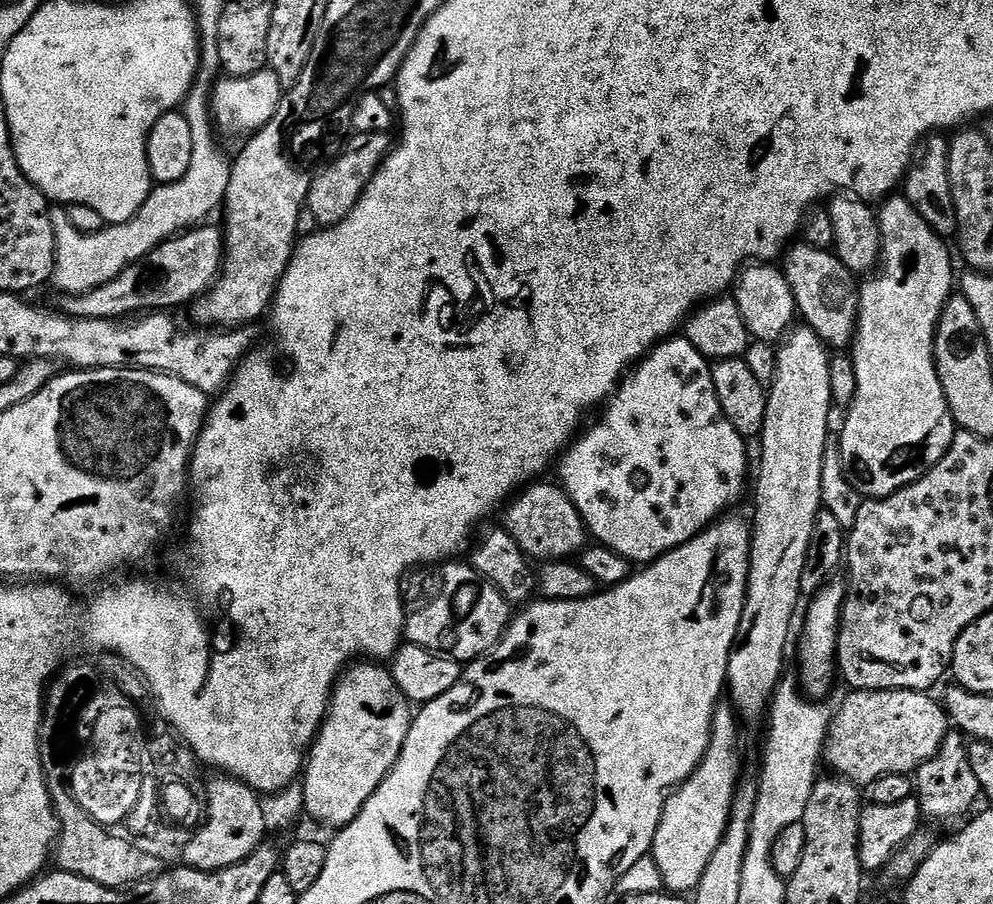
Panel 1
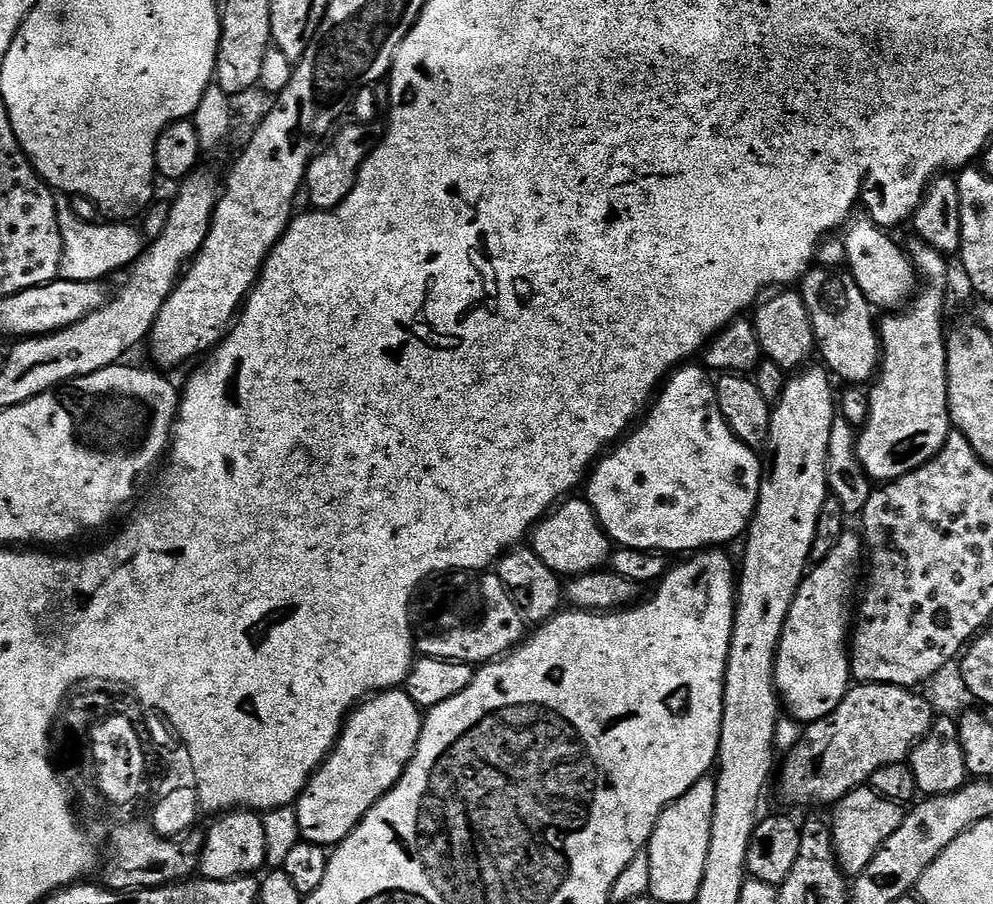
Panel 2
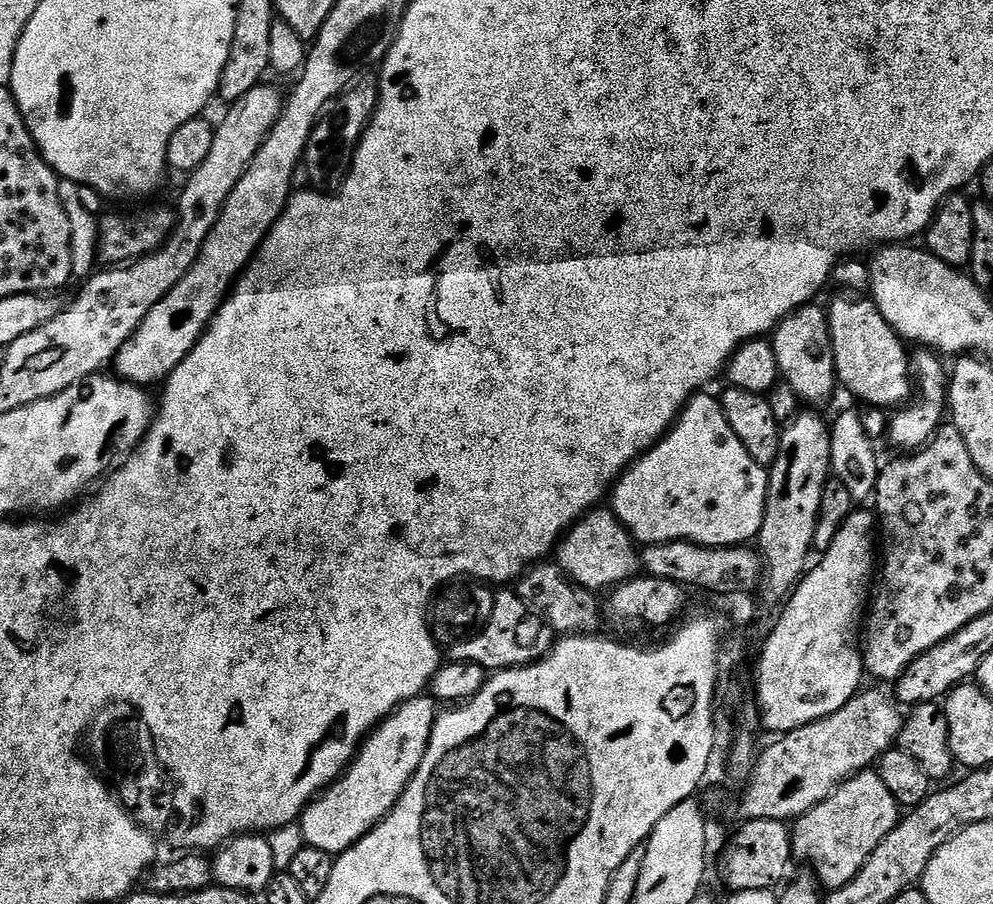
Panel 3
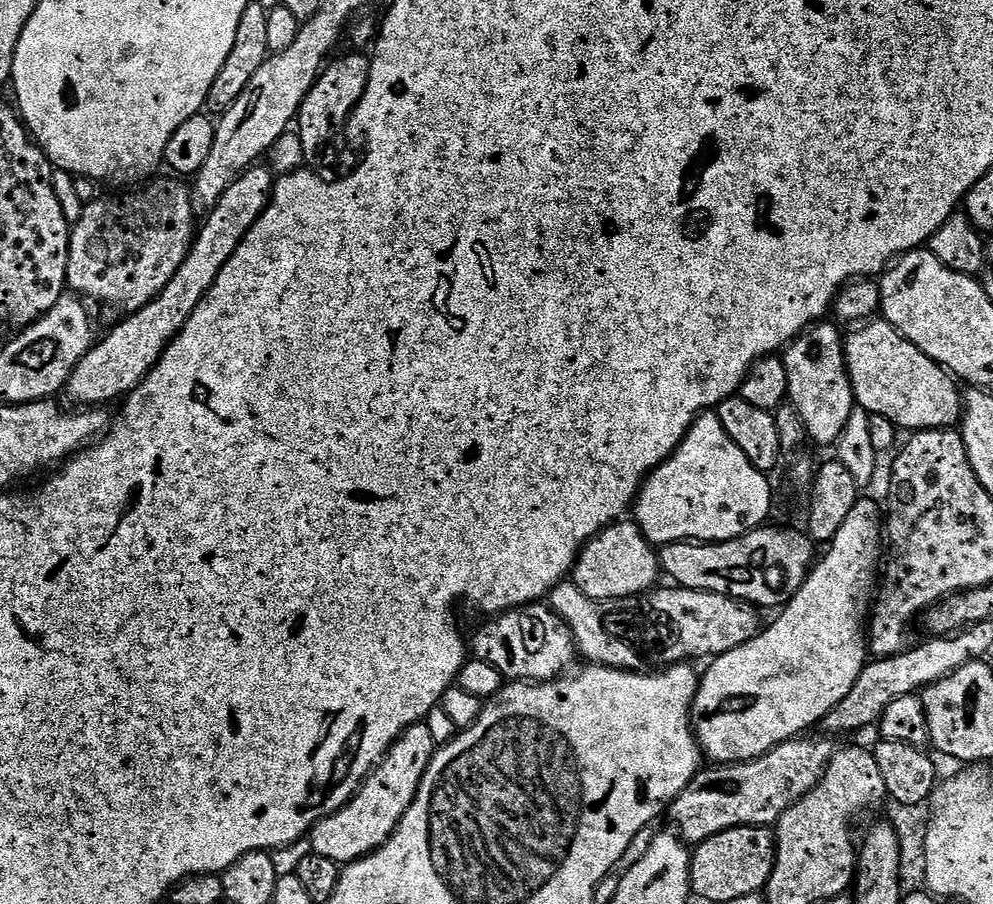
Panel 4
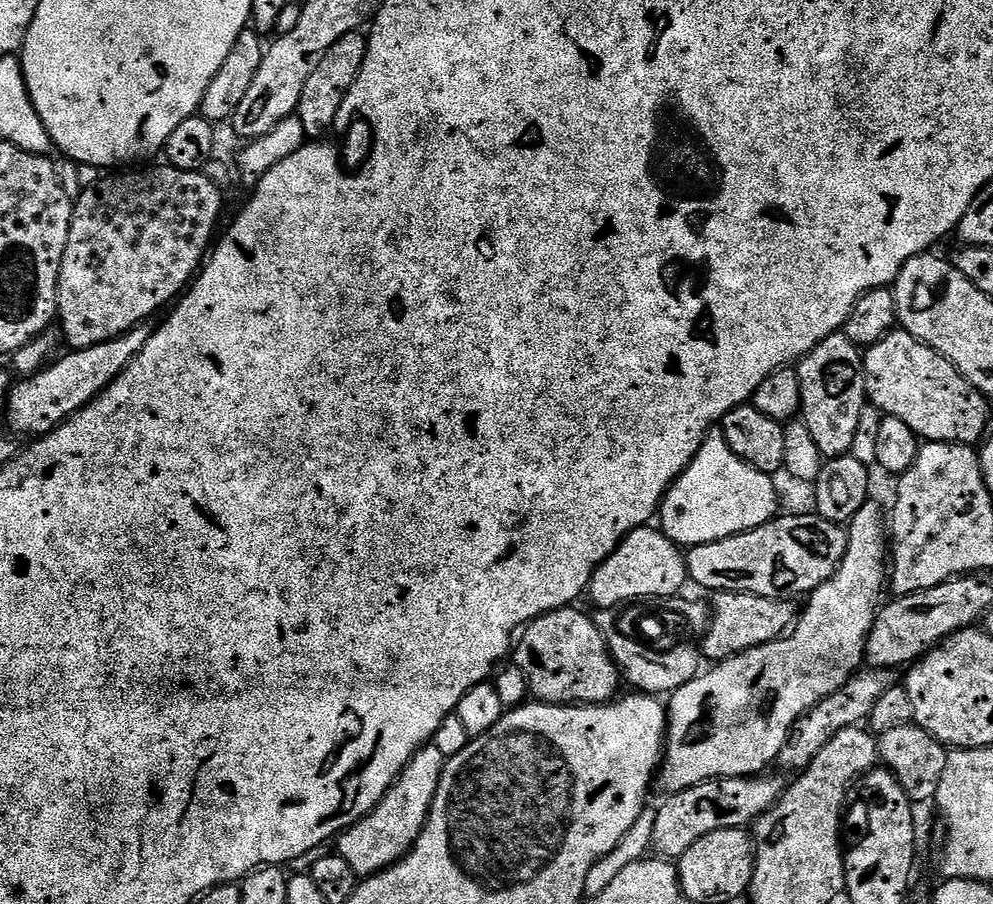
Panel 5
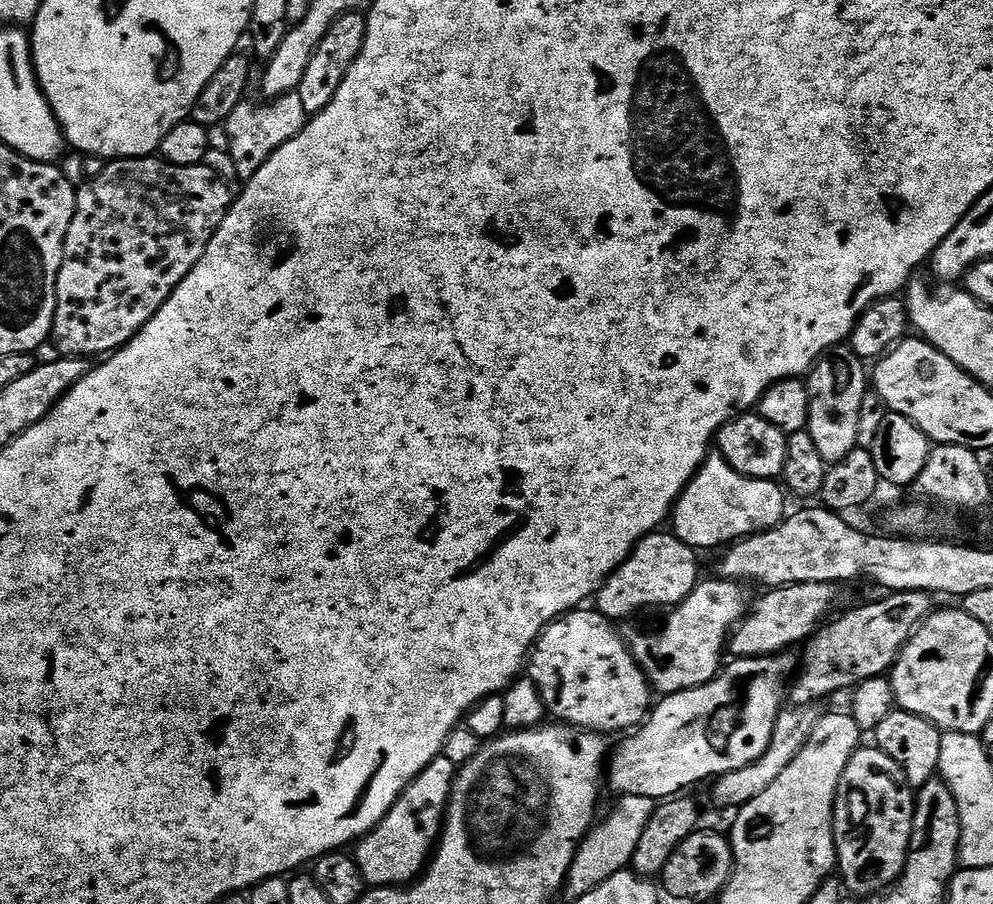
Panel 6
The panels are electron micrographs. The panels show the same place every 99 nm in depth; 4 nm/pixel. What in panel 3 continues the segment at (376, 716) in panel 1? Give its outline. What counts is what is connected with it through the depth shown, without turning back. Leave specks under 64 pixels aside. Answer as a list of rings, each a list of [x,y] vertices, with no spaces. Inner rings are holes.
[[[425,694],[401,704],[379,726],[373,728],[364,743],[361,744],[360,751],[357,752],[351,764],[344,769],[343,776],[328,785],[301,814],[298,823],[304,835],[305,845],[309,848],[339,854],[350,850],[362,837],[375,830],[377,824],[392,813],[392,808],[402,798],[402,794],[408,788],[408,783],[414,778],[418,766],[422,766],[422,758],[426,758],[426,750],[436,725],[437,715],[437,701],[431,695]]]

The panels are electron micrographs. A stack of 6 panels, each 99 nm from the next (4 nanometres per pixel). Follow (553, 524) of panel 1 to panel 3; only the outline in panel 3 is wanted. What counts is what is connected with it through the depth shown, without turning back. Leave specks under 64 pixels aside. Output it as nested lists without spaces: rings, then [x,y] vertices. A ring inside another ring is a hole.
[[[597,506],[577,520],[558,545],[558,567],[574,584],[589,590],[611,590],[637,575],[640,552],[630,533],[607,507]]]

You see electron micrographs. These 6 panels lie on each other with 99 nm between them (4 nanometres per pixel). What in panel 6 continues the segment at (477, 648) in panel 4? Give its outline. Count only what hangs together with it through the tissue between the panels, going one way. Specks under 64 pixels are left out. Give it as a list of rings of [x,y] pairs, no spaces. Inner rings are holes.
[[[573,610],[555,620],[536,639],[526,665],[526,676],[538,686],[542,702],[557,721],[583,728],[585,732],[624,732],[635,730],[648,719],[653,707],[654,689],[648,683],[640,664],[632,656],[625,637],[616,633],[617,625],[602,613],[589,610]]]

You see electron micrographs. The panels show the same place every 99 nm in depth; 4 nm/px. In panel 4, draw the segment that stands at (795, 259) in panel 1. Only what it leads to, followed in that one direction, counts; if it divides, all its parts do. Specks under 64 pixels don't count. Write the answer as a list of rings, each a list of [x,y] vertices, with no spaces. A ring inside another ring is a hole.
[[[877,318],[849,332],[852,333],[847,333],[844,341],[844,357],[848,363],[852,393],[859,407],[870,414],[888,418],[897,429],[908,428],[912,432],[924,432],[927,428],[955,429],[961,423],[964,410],[962,388],[948,369],[922,354],[914,342],[907,340],[883,318]]]

